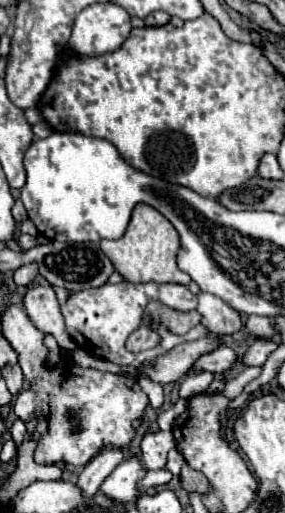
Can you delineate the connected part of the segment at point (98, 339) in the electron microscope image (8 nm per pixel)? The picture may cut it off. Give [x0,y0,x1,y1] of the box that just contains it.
[62,282,198,366]

